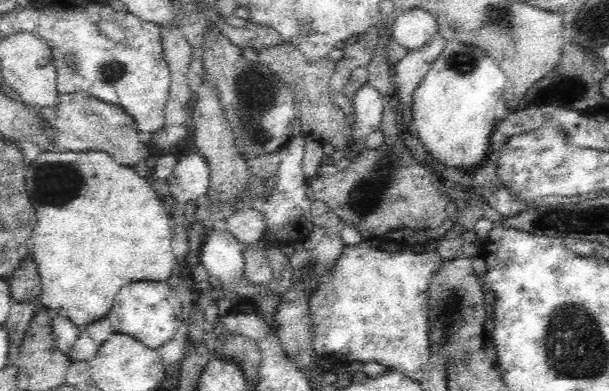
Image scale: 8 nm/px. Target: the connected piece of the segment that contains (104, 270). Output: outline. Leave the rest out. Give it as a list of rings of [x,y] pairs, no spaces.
[[[46,149],[27,165],[25,185],[37,218],[31,236],[31,258],[41,278],[38,300],[51,313],[69,318],[77,327],[104,319],[113,306],[118,290],[128,282],[171,280],[180,266],[170,246],[173,238],[168,206],[163,202],[163,197],[158,198],[148,182],[136,172],[140,172],[140,168],[118,164],[102,151]]]

